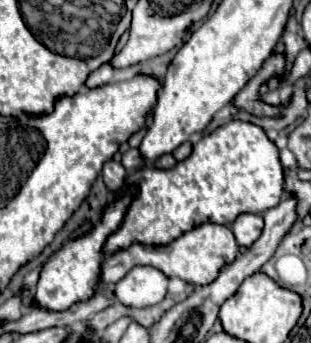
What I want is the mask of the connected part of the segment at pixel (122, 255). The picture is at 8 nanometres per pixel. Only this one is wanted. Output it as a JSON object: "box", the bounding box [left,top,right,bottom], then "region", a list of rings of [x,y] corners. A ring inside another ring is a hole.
{"box":[101,222,239,284],"region":[[[207,222],[207,224],[201,224],[201,226],[185,232],[171,244],[147,246],[147,244],[135,242],[125,250],[117,250],[117,252],[105,256],[105,262],[101,268],[101,282],[115,284],[133,266],[143,264],[143,266],[153,266],[153,268],[161,270],[165,276],[177,276],[191,284],[211,284],[211,280],[215,280],[215,276],[219,276],[219,268],[223,268],[223,264],[229,264],[231,260],[235,260],[237,252],[239,252],[239,246],[235,242],[231,228]]]}

